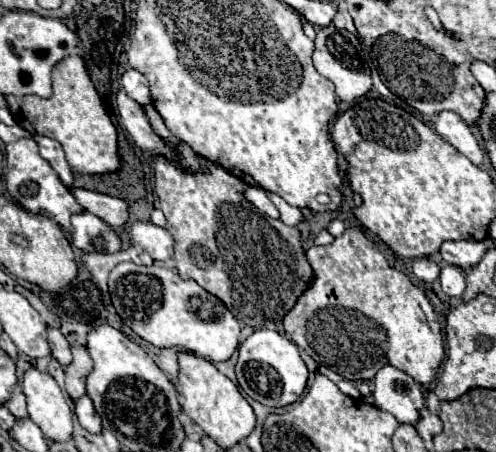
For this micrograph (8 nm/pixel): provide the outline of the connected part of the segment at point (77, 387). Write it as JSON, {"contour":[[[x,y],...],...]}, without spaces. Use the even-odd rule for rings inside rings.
{"contour":[[[70,345],[70,351],[72,351],[72,363],[64,367],[64,375],[66,375],[64,383],[68,395],[72,399],[78,399],[86,395],[86,377],[92,369],[92,359],[84,347]]]}

